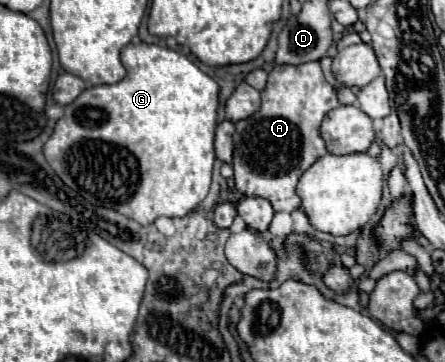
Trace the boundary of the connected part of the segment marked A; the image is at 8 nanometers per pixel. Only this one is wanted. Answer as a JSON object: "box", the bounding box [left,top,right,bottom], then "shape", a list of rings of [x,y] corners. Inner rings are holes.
{"box":[234,61,338,211],"shape":[[[318,61],[304,65],[274,65],[268,73],[268,83],[262,89],[262,105],[260,109],[244,121],[236,123],[234,131],[234,181],[236,189],[246,197],[264,197],[270,201],[274,211],[294,211],[300,207],[300,197],[296,193],[296,183],[300,175],[322,155],[326,155],[326,145],[320,137],[320,123],[324,115],[338,107],[336,89],[324,79]]]}

